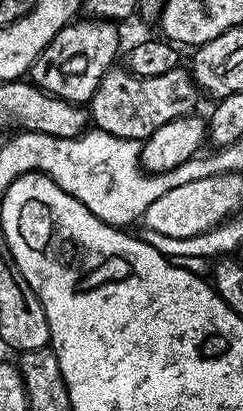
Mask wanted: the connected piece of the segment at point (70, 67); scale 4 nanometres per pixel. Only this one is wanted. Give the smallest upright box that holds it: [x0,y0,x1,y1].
[28,17,118,104]

